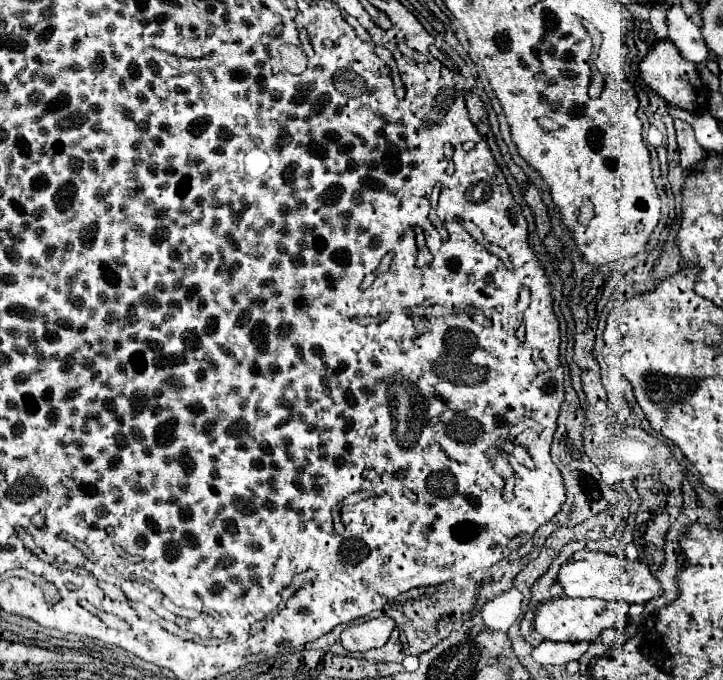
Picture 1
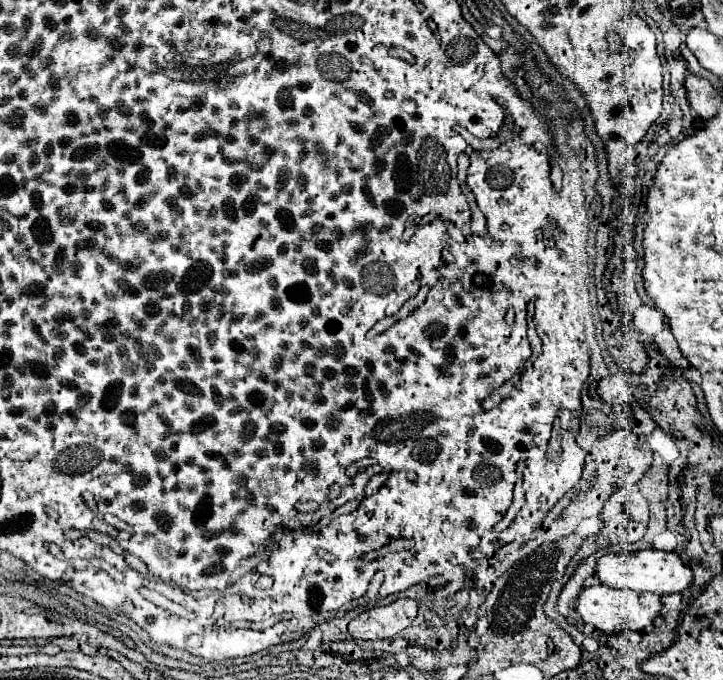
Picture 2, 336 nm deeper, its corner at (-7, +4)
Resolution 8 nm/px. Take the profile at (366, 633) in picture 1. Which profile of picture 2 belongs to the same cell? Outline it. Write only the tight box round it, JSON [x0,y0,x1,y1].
[349,599,417,639]

